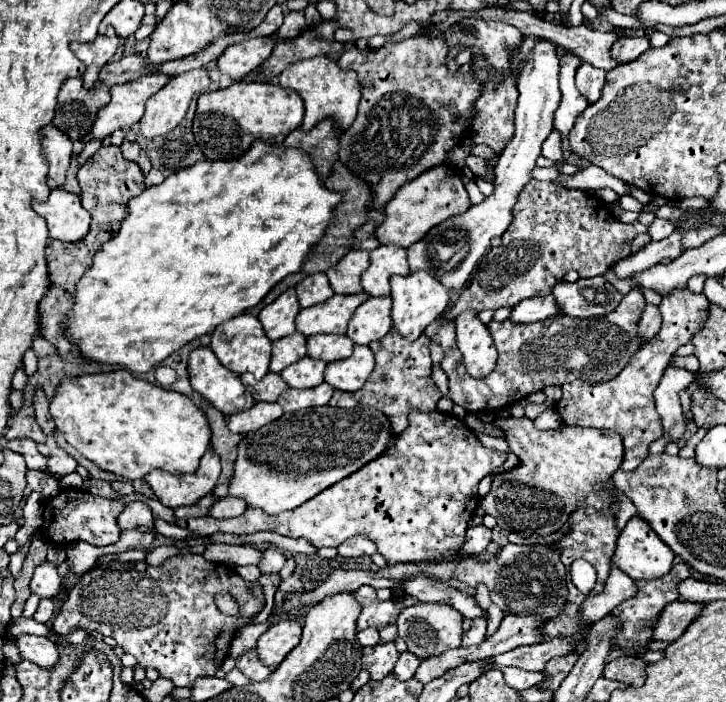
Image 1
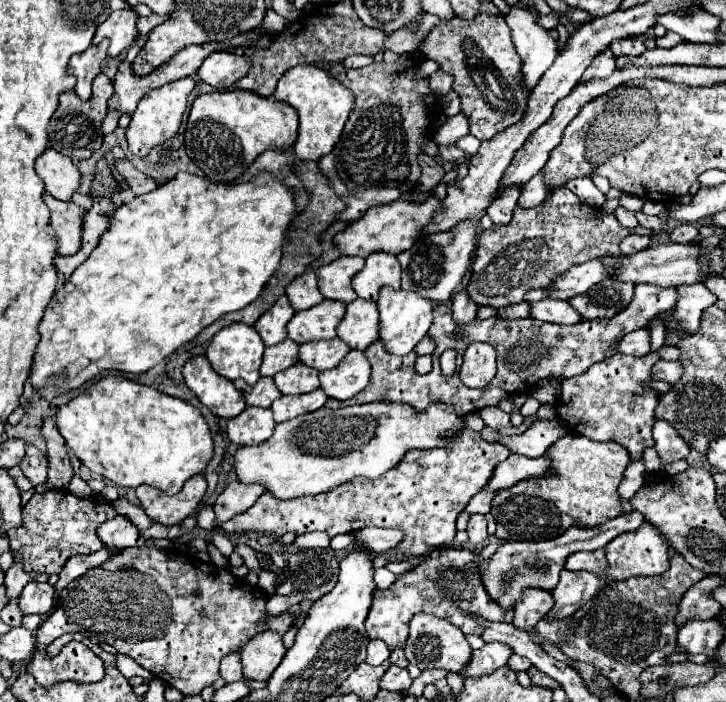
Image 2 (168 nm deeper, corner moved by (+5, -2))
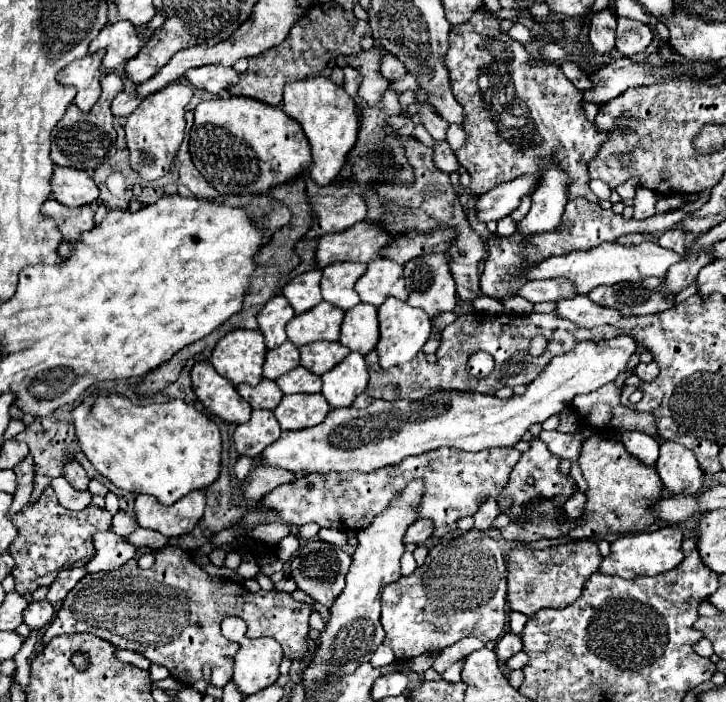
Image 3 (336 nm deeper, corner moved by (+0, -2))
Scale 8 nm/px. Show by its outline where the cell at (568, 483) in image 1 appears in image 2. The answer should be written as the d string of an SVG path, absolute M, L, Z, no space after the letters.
M566 433L562 439L558 439L550 449L548 455L552 459L554 471L558 475L554 477L530 477L526 481L520 481L512 485L510 489L498 491L492 503L492 515L496 517L496 537L502 541L542 541L550 537L558 537L558 533L564 533L568 527L582 525L582 527L598 527L622 513L618 485L624 479L624 471L630 465L630 455L622 445L618 443L598 443L590 441L588 437L582 437L578 433Z

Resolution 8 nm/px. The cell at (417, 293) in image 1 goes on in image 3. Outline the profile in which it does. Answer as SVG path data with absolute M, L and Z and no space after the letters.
M387 297L385 303L379 307L379 329L381 329L381 337L375 349L379 353L379 365L383 369L389 369L411 361L421 351L421 347L431 335L431 319L423 309L411 307L401 299Z

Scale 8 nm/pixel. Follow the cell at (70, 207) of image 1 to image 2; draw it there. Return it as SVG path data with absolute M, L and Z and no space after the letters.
M44 195L44 203L48 205L52 217L50 217L50 227L54 229L58 237L58 253L60 255L74 255L80 245L82 245L82 219L84 219L84 209L78 207L76 203L68 201L58 201L52 195Z

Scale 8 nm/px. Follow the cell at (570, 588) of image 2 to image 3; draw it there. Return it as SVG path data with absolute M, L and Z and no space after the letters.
M661 527L657 531L649 531L641 535L621 535L611 543L611 553L603 557L599 565L599 573L619 575L623 579L633 579L639 575L649 575L649 577L661 575L665 571L671 571L683 561L681 541L683 541L683 533L679 527Z

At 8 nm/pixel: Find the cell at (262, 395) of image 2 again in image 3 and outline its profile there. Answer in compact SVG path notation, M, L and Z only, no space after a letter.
M263 379L259 385L247 385L247 383L241 383L237 385L237 391L243 399L247 399L247 403L253 407L253 409L275 409L283 397L281 389L277 387L275 381L271 379Z

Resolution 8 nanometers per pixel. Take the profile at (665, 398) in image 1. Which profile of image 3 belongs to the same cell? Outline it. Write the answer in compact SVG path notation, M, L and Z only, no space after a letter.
M661 443L661 455L655 463L655 471L671 495L699 493L703 485L703 471L695 459L695 453L681 443Z

